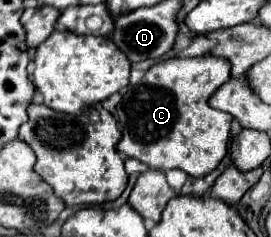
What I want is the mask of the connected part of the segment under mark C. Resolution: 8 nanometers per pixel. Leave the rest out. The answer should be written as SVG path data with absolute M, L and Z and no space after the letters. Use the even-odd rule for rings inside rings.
M210 54L200 58L170 58L152 66L138 84L130 84L122 94L122 102L116 106L114 116L118 120L122 140L118 142L118 152L126 158L140 160L152 170L174 170L180 168L194 178L210 174L226 154L228 132L232 116L208 106L208 98L230 80L230 64L224 58L214 58Z

